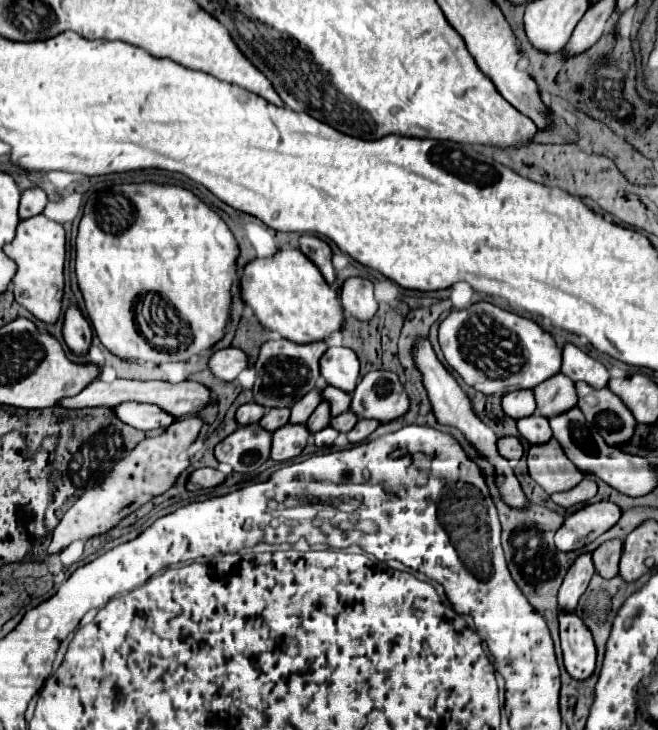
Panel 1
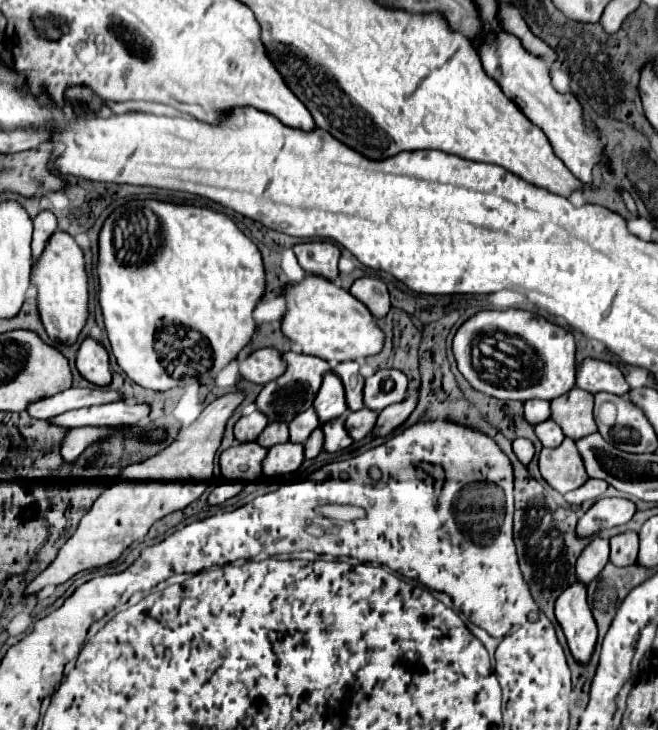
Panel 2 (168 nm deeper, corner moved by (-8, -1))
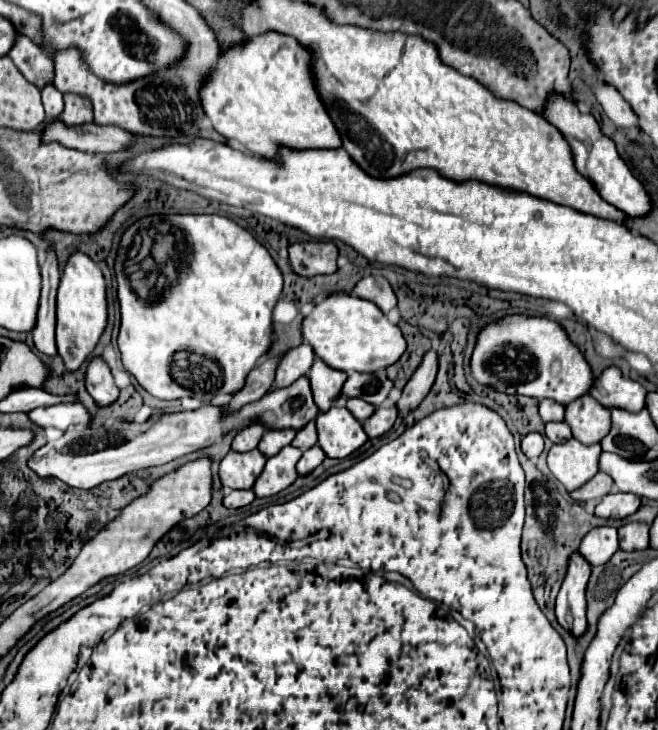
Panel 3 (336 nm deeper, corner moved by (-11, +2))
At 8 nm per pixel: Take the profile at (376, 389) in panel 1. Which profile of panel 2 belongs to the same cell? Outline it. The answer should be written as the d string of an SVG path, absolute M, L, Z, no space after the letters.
M381 369L365 379L365 407L383 411L407 397L407 377L399 369Z

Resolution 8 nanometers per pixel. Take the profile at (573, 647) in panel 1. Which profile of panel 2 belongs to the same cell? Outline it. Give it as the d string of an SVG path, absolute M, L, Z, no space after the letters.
M573 583L559 595L555 617L567 637L575 661L587 663L597 645L597 623L593 623L583 583Z

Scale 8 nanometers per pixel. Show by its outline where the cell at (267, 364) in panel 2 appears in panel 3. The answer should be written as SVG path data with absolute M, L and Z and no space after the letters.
M300 344L296 348L290 348L284 358L280 360L280 366L276 370L276 380L274 386L276 388L284 388L292 382L296 382L300 376L306 376L310 366L314 362L314 350L310 344Z

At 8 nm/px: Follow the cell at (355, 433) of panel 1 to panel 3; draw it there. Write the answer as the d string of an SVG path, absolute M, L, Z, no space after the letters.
M428 350L422 356L420 366L416 368L412 378L404 386L402 396L398 400L398 410L402 416L406 414L406 410L416 408L424 400L424 396L430 392L430 388L434 384L436 372L438 372L438 354L436 354L436 350Z

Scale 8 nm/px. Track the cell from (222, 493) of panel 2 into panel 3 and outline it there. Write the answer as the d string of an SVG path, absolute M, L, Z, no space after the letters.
M232 490L226 494L224 498L224 506L226 508L244 508L254 500L252 490Z

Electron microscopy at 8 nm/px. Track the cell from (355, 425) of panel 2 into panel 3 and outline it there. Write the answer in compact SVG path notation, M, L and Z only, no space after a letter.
M380 406L380 408L376 408L376 412L366 422L362 422L362 426L364 426L368 438L378 438L394 426L396 418L398 418L398 408L396 406L390 406L390 408Z

